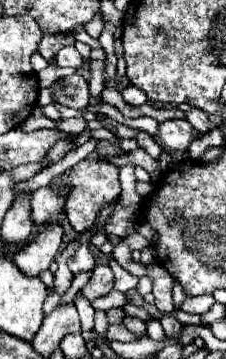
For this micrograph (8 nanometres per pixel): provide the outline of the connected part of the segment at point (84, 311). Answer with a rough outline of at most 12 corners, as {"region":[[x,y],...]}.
{"region":[[81,291],[75,305],[82,331],[93,330],[95,309]]}

